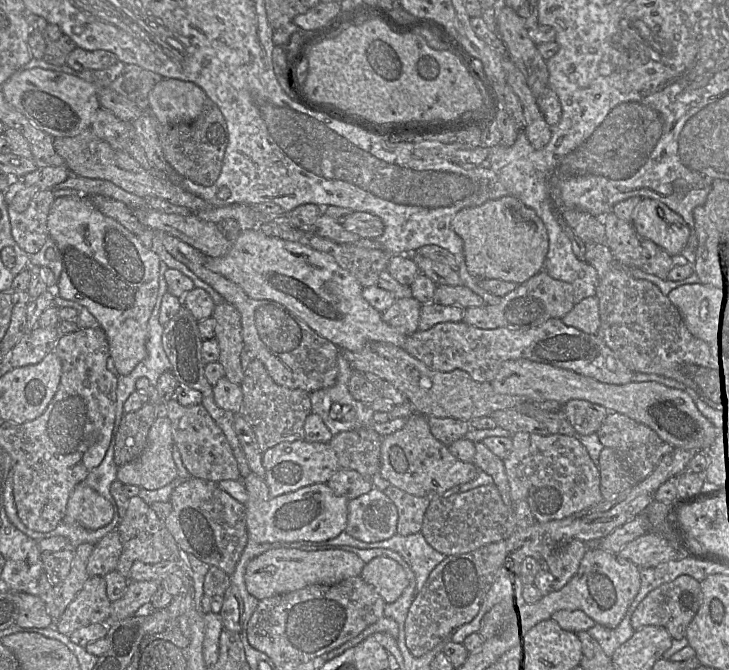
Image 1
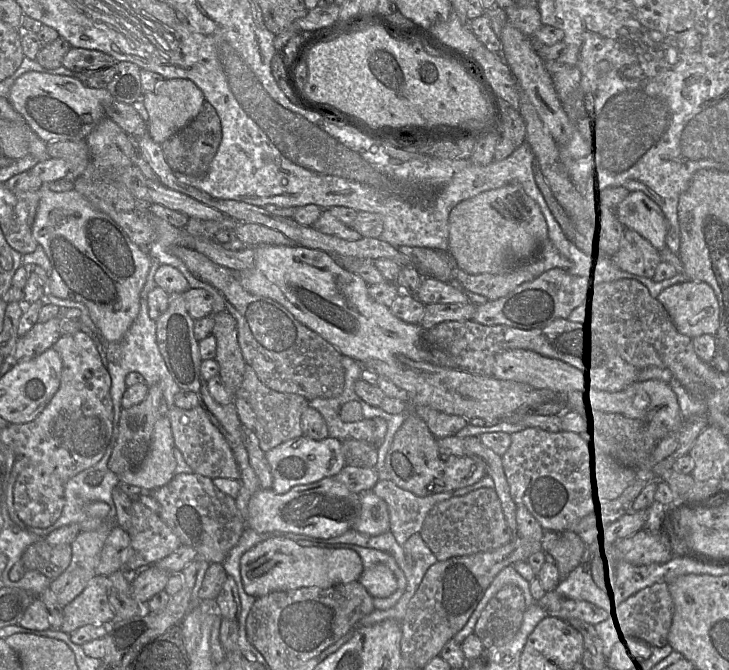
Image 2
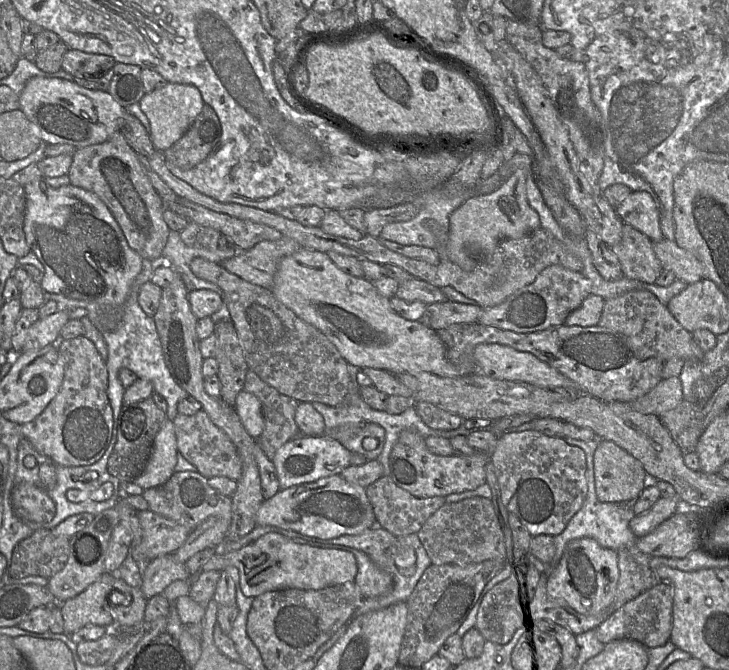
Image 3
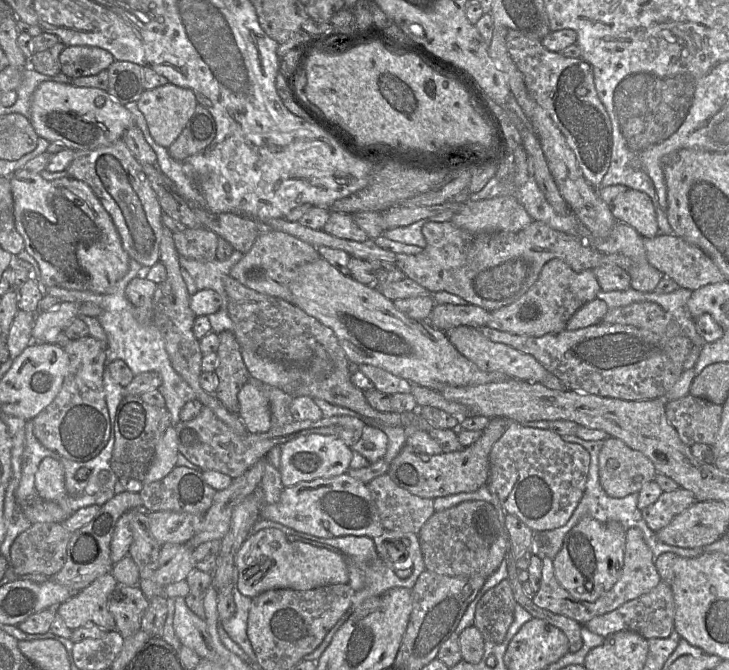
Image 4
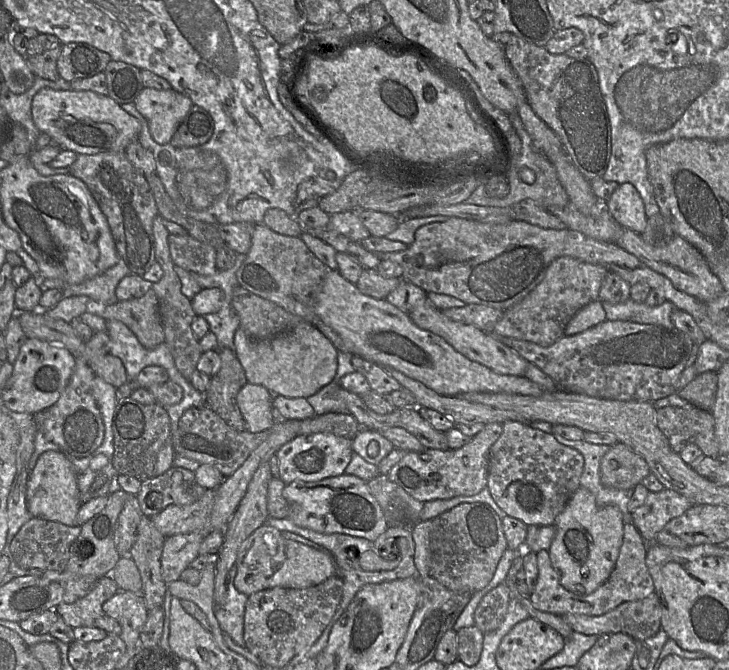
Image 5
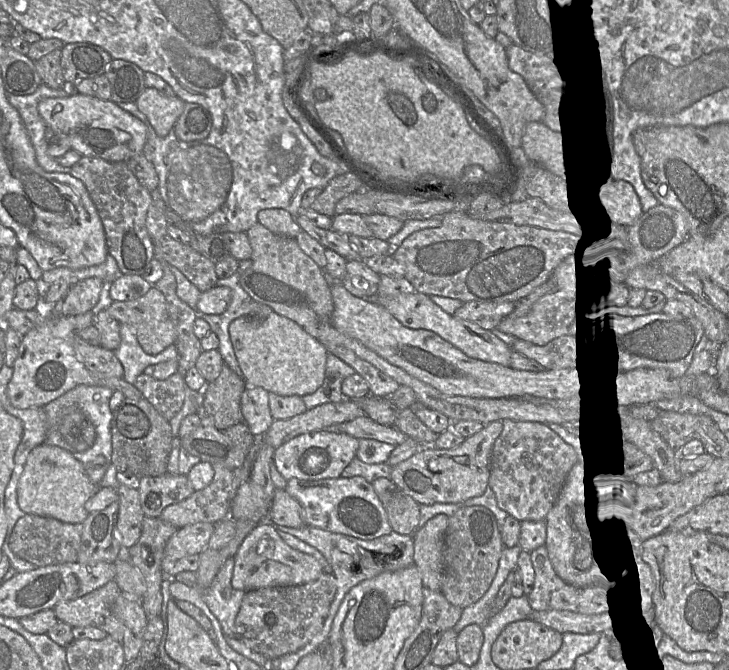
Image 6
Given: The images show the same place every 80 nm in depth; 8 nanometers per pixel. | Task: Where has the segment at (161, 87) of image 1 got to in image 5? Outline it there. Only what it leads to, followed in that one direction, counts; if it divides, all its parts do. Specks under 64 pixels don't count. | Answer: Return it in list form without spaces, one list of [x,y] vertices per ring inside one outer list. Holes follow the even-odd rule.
[[[145,87],[133,103],[147,120],[150,134],[158,144],[170,143],[194,105],[189,97],[173,89],[157,90]]]

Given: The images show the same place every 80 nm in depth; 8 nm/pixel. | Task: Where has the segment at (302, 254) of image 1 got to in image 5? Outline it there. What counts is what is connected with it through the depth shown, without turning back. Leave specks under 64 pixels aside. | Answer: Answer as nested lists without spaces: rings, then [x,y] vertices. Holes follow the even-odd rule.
[[[328,269],[318,289],[315,311],[326,325],[343,338],[352,349],[352,354],[383,368],[400,371],[438,394],[456,396],[468,392],[488,392],[540,396],[545,392],[525,375],[499,374],[468,359],[442,337],[419,328],[407,313],[386,299],[375,299],[361,293],[337,270]]]

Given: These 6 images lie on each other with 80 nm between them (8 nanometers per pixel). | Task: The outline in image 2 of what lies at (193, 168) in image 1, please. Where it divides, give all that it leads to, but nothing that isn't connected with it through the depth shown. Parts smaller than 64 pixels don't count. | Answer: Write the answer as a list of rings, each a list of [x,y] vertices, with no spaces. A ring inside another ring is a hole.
[[[205,100],[198,115],[183,129],[162,143],[162,152],[174,172],[191,176],[204,175],[215,157],[222,140],[222,125],[216,109]]]

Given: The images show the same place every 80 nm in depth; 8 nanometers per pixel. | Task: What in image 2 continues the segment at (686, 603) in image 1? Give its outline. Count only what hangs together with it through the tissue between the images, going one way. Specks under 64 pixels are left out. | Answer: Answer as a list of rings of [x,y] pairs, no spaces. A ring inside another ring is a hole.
[[[655,583],[621,602],[616,611],[618,635],[621,638],[640,638],[653,646],[664,646],[668,643],[673,615],[674,601],[671,595],[670,583]]]

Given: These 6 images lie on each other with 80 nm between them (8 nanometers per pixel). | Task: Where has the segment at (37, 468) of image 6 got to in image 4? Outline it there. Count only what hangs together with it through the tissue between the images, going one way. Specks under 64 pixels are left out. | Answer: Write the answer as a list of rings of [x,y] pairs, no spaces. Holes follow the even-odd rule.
[[[55,458],[41,460],[35,473],[35,488],[43,500],[59,502],[66,498],[65,473],[63,465]]]

